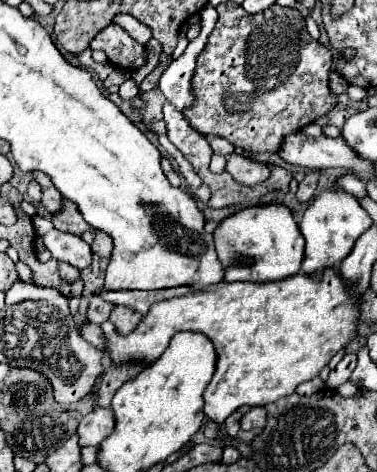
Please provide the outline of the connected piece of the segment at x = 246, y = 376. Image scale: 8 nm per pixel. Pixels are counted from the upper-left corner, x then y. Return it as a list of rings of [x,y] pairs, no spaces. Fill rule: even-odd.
[[[323,270],[321,278],[315,274],[293,274],[291,278],[283,278],[283,282],[226,282],[223,280],[219,286],[212,286],[212,290],[205,292],[191,292],[187,296],[163,300],[153,304],[149,314],[143,316],[141,324],[133,334],[119,336],[115,326],[109,320],[103,324],[103,334],[107,338],[107,352],[111,354],[113,362],[127,362],[127,360],[147,360],[153,362],[159,358],[171,336],[183,330],[203,332],[211,338],[217,350],[217,368],[215,376],[209,382],[203,398],[205,398],[206,416],[211,420],[223,424],[223,420],[233,414],[239,406],[263,406],[277,402],[295,392],[301,382],[313,380],[319,372],[329,364],[329,360],[349,346],[349,342],[357,336],[361,314],[361,296],[351,296],[351,286],[339,278],[335,270]]]

